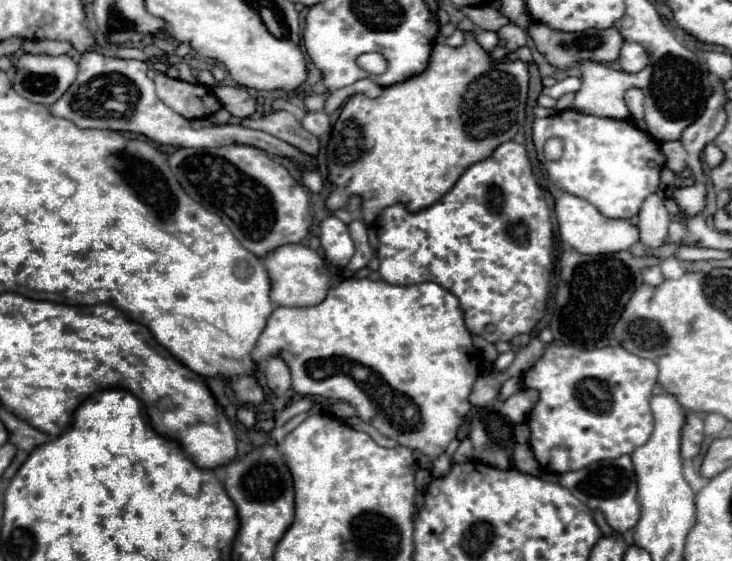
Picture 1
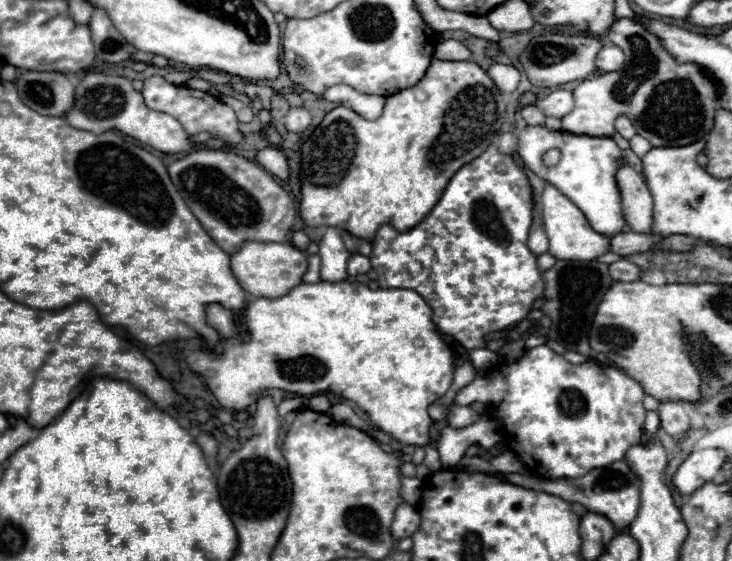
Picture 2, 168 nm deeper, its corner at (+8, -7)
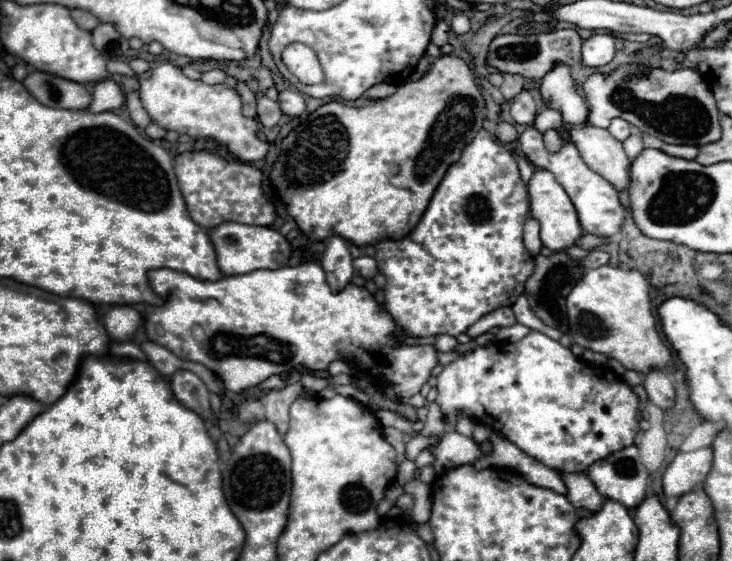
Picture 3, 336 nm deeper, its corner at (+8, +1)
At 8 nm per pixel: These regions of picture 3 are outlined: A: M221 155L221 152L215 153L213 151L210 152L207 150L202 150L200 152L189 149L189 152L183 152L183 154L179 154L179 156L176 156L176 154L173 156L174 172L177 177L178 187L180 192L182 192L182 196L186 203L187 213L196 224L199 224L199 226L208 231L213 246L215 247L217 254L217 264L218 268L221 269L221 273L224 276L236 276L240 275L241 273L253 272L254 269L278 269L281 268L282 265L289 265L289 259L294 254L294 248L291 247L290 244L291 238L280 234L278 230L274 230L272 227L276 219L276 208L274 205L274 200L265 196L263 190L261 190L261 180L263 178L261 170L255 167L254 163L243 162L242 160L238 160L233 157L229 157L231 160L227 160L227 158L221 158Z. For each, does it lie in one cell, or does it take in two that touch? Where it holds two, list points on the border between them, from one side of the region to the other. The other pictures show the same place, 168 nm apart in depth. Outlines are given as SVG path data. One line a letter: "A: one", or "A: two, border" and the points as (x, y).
A: two, border (271, 227), (239, 223), (237, 221), (224, 221), (207, 230)

